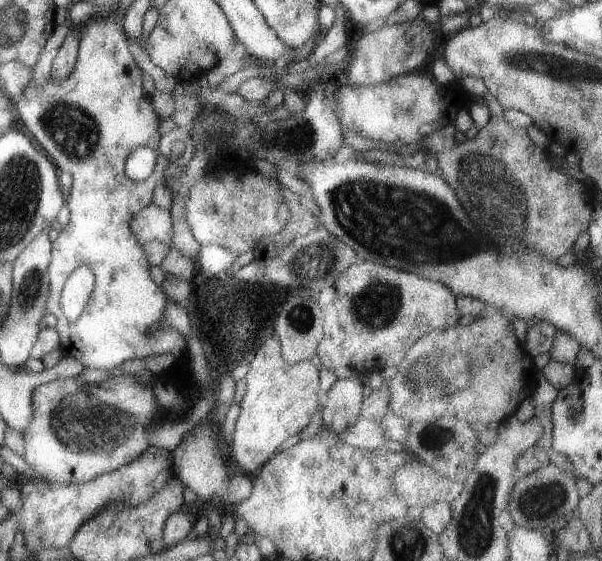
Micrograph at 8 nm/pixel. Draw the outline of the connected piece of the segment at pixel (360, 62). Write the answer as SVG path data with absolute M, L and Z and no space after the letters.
M418 17L390 26L383 26L366 36L360 36L353 47L352 53L346 60L348 66L337 72L344 72L346 84L351 87L371 87L378 83L390 80L404 73L417 72L421 67L434 44L434 31L432 26L426 24Z

